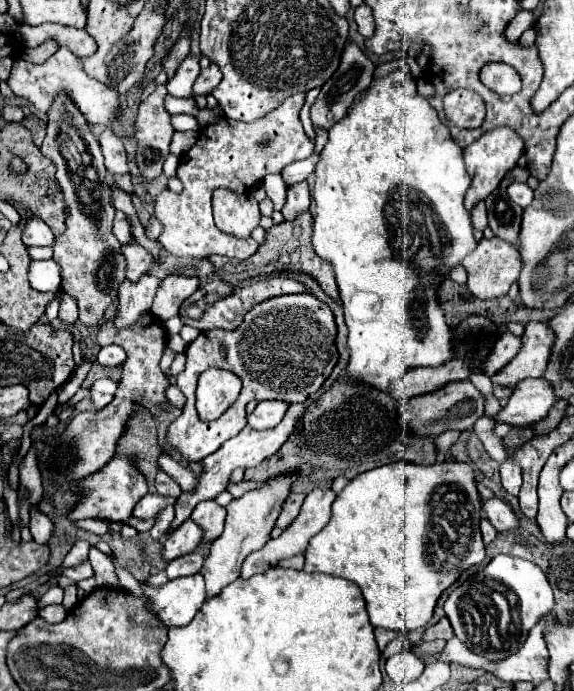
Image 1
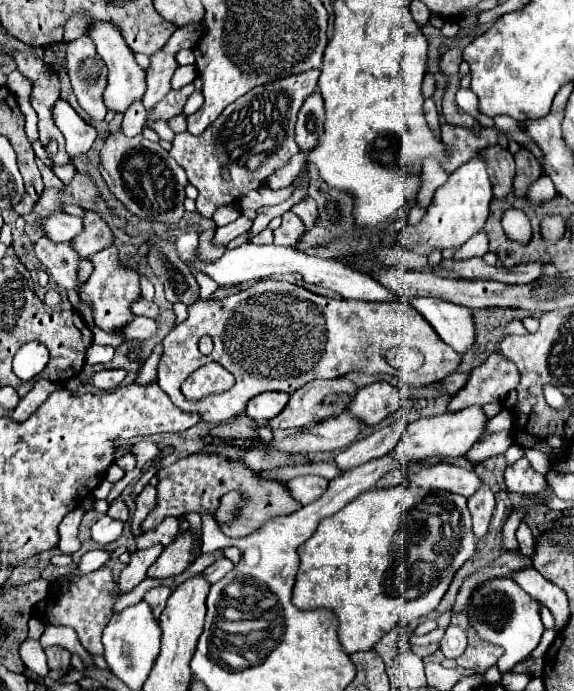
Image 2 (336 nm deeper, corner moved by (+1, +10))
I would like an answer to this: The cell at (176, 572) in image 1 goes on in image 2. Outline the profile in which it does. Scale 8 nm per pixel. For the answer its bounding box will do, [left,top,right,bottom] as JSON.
[143,586,171,618]

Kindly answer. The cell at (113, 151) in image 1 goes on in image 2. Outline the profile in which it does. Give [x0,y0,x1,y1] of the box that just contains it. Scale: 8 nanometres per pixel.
[51,100,97,158]

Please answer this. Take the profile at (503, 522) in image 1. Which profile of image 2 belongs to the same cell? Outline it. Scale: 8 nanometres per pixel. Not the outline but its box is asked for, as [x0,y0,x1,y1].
[407,464,481,498]

